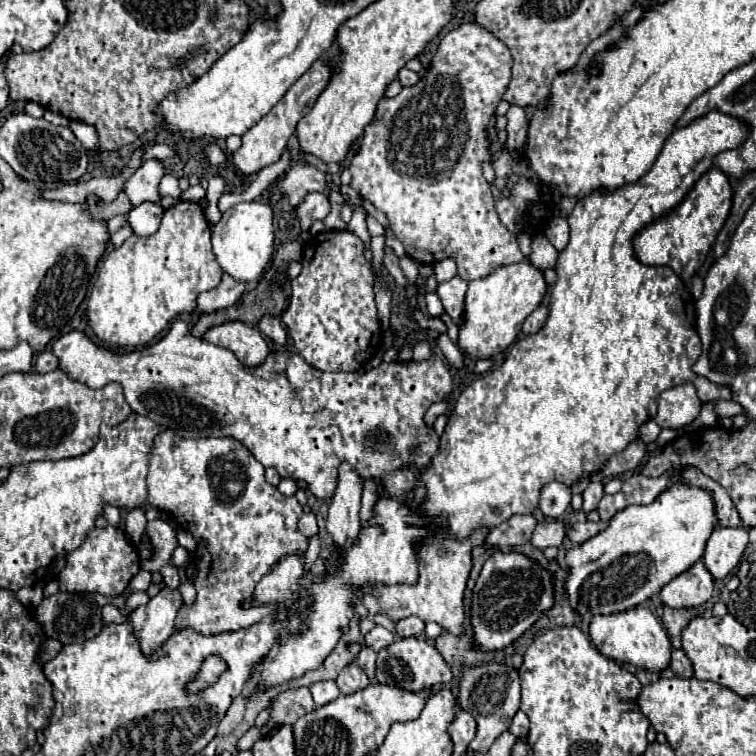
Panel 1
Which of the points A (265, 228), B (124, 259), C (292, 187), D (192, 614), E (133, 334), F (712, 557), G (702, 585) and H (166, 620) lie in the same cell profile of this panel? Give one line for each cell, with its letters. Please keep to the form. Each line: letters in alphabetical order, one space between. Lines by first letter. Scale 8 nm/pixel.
A
B E
C
D
F
G
H

